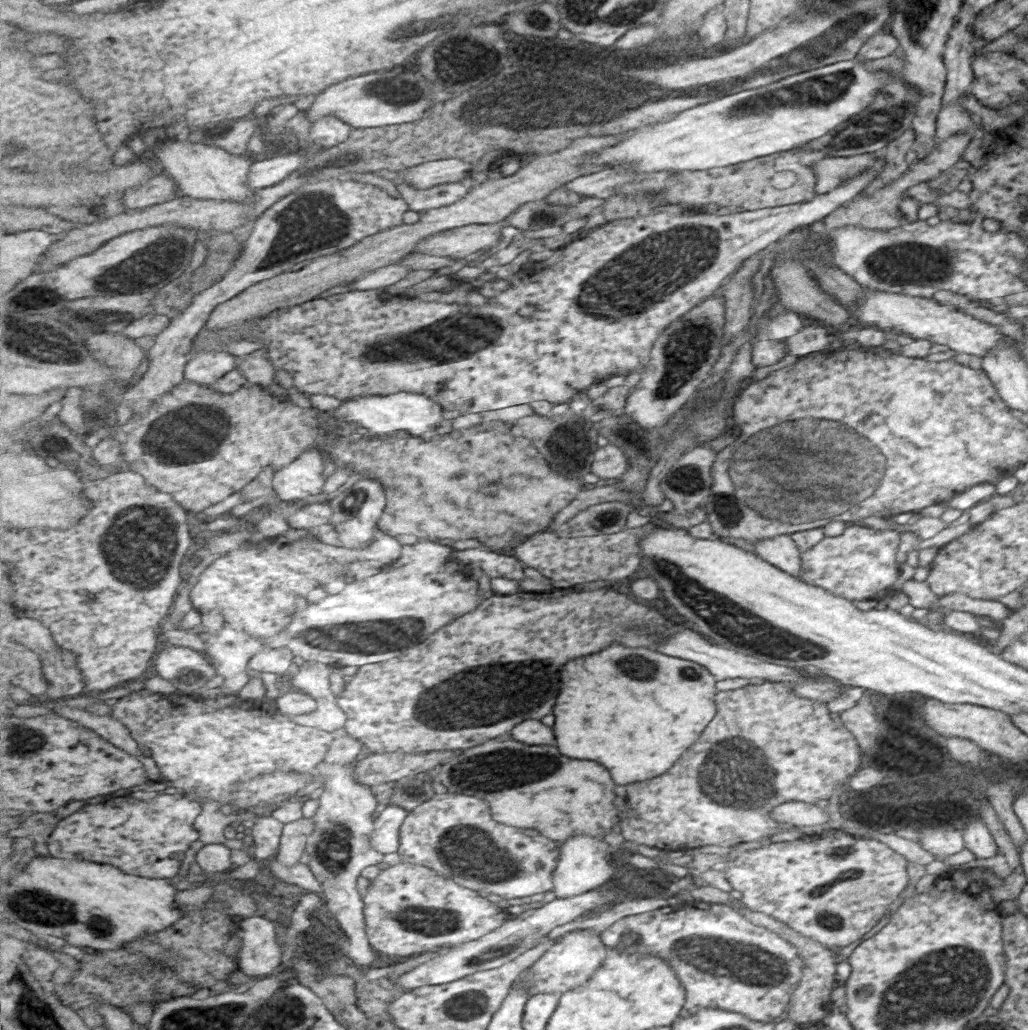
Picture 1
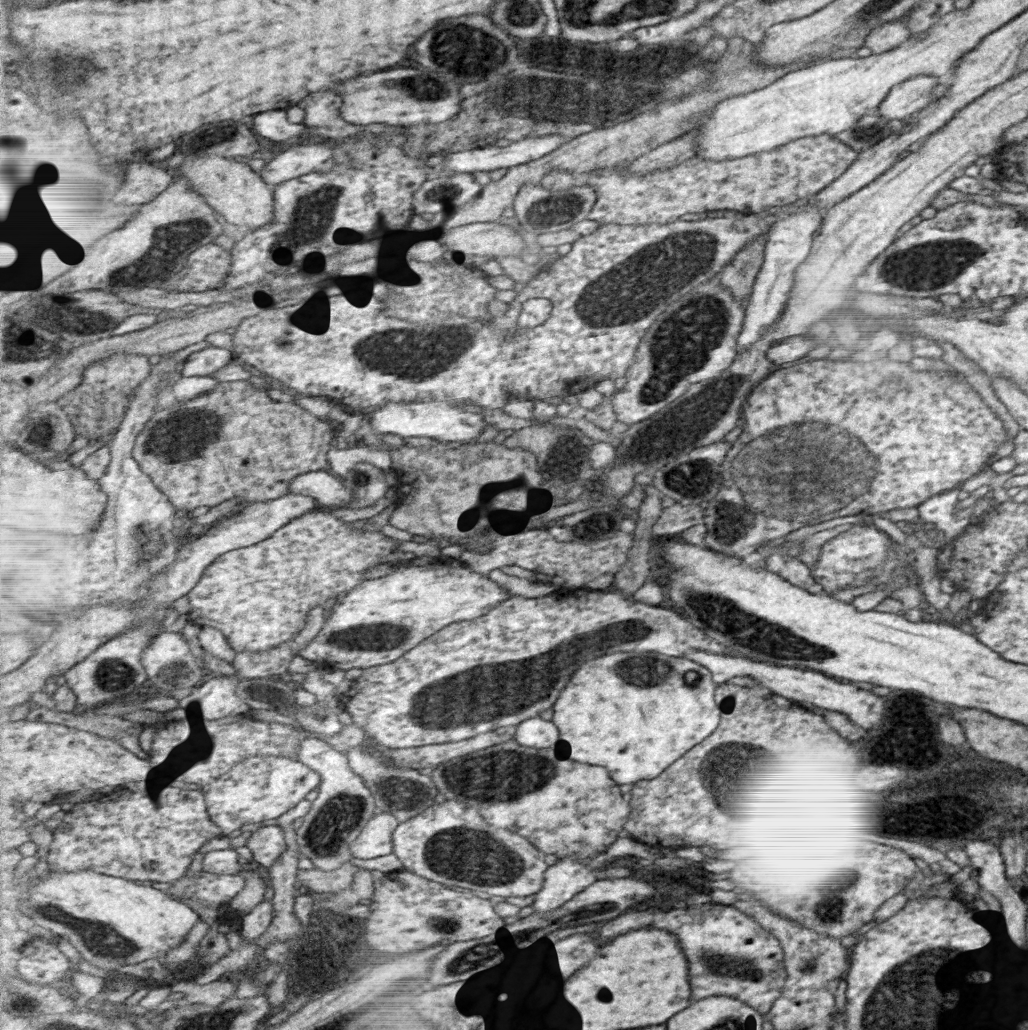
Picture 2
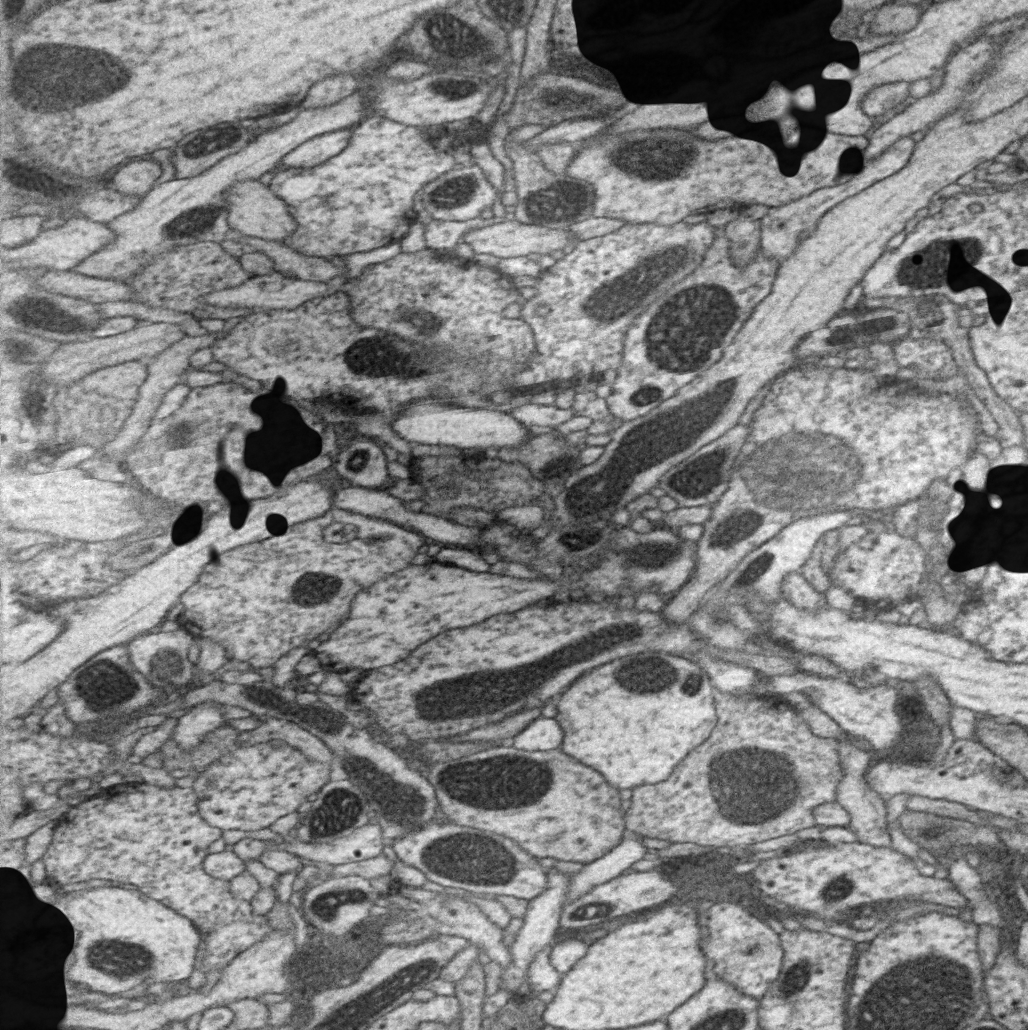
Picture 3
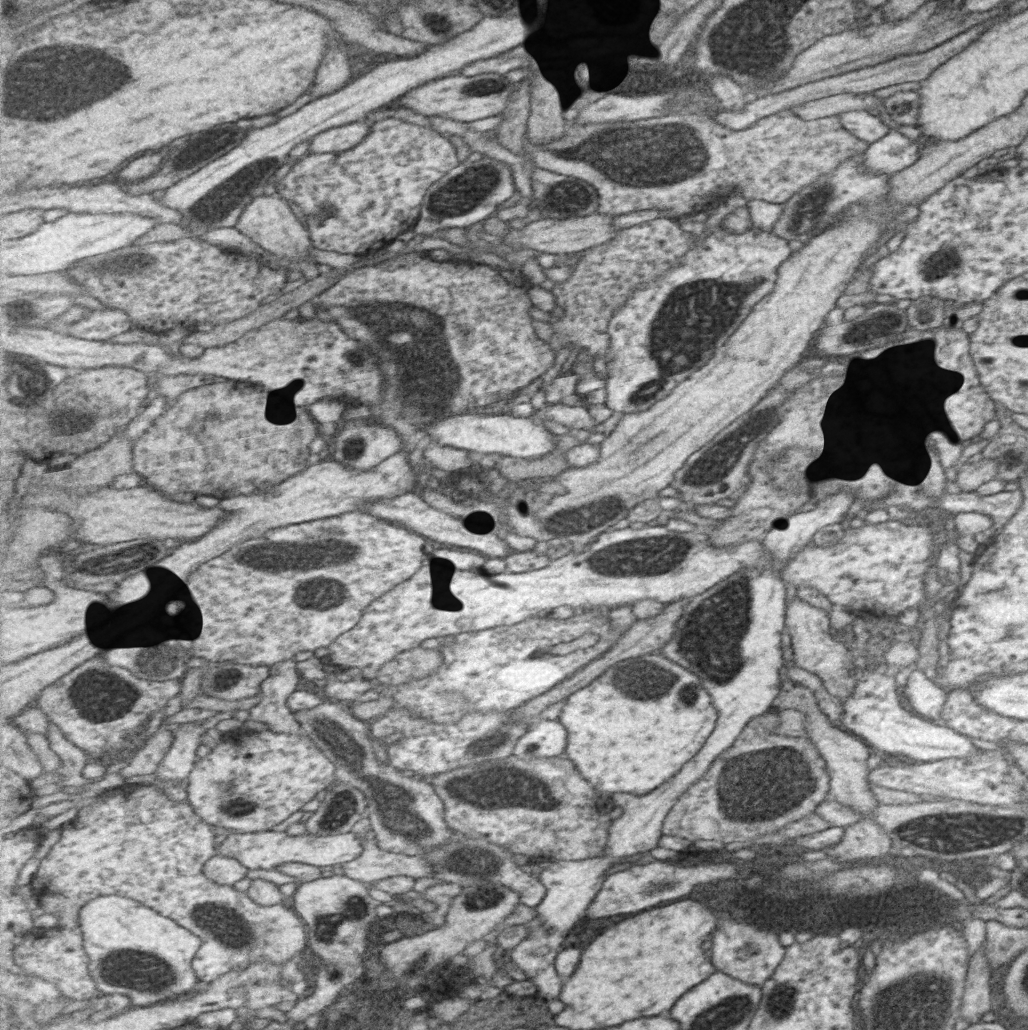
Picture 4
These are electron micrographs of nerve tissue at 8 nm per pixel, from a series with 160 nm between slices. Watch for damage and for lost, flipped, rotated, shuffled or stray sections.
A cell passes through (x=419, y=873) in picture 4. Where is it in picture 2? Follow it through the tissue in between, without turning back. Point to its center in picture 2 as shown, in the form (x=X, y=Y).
(x=315, y=880)

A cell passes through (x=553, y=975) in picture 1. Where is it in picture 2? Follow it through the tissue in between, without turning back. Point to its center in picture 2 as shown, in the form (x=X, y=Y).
(x=569, y=957)

